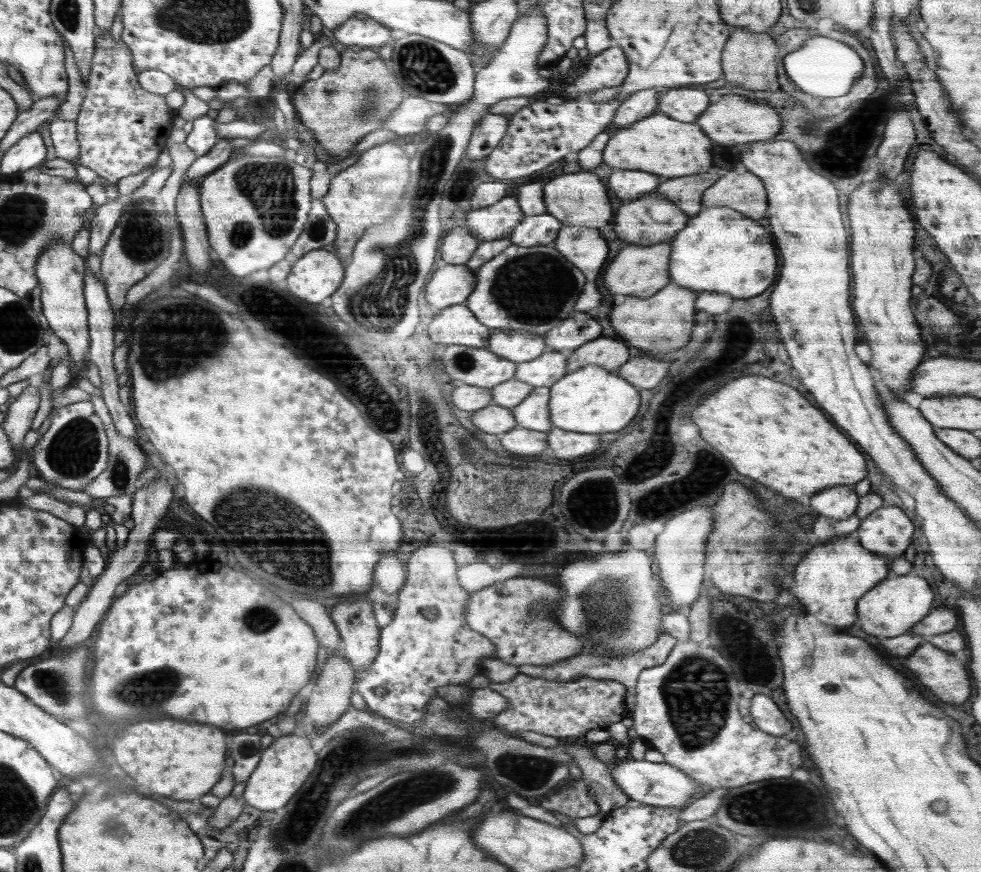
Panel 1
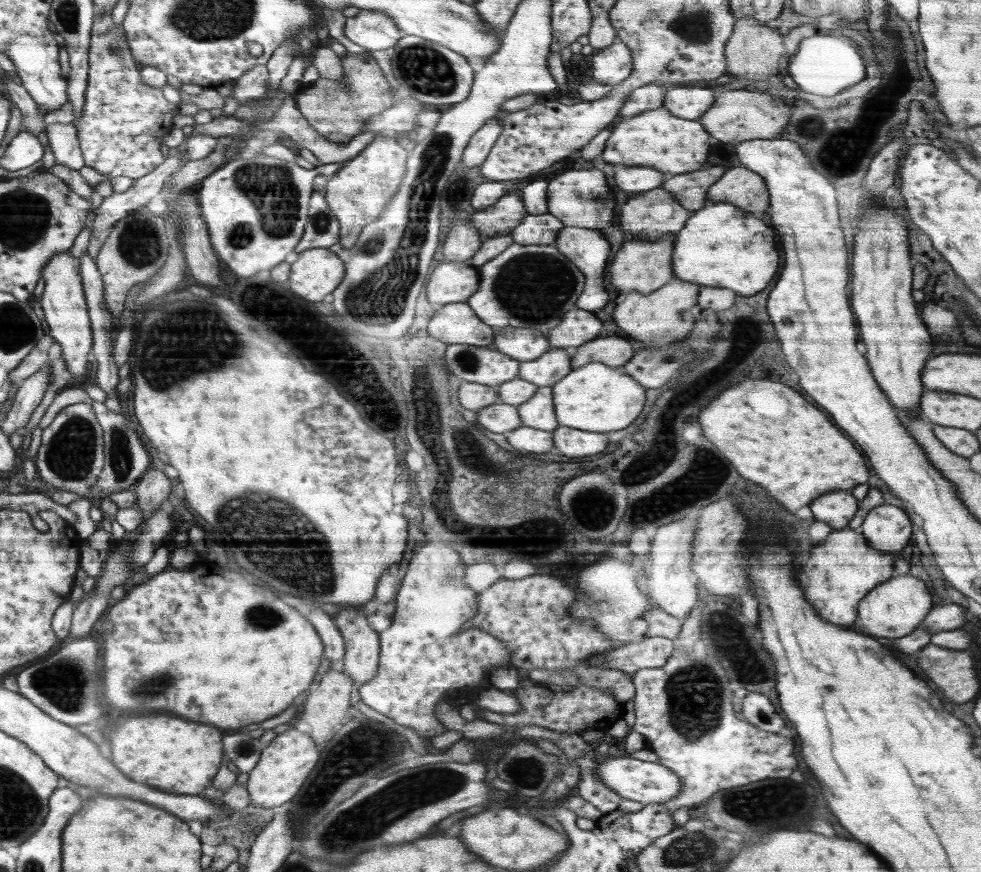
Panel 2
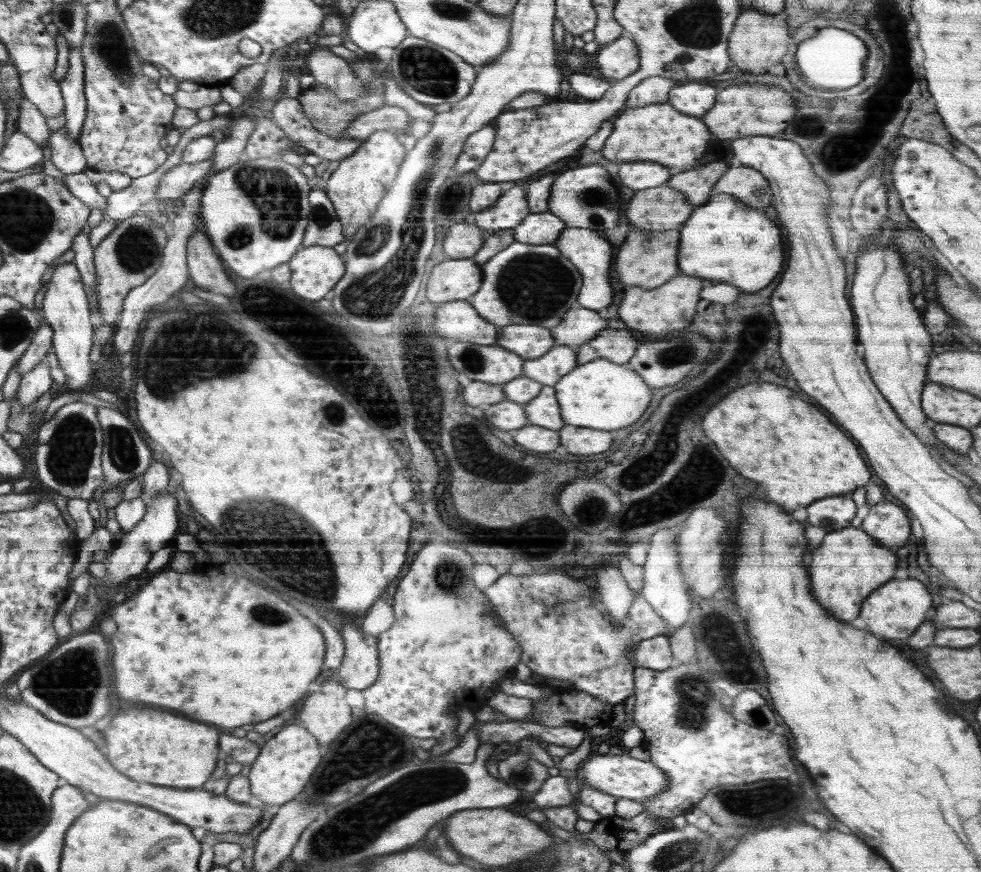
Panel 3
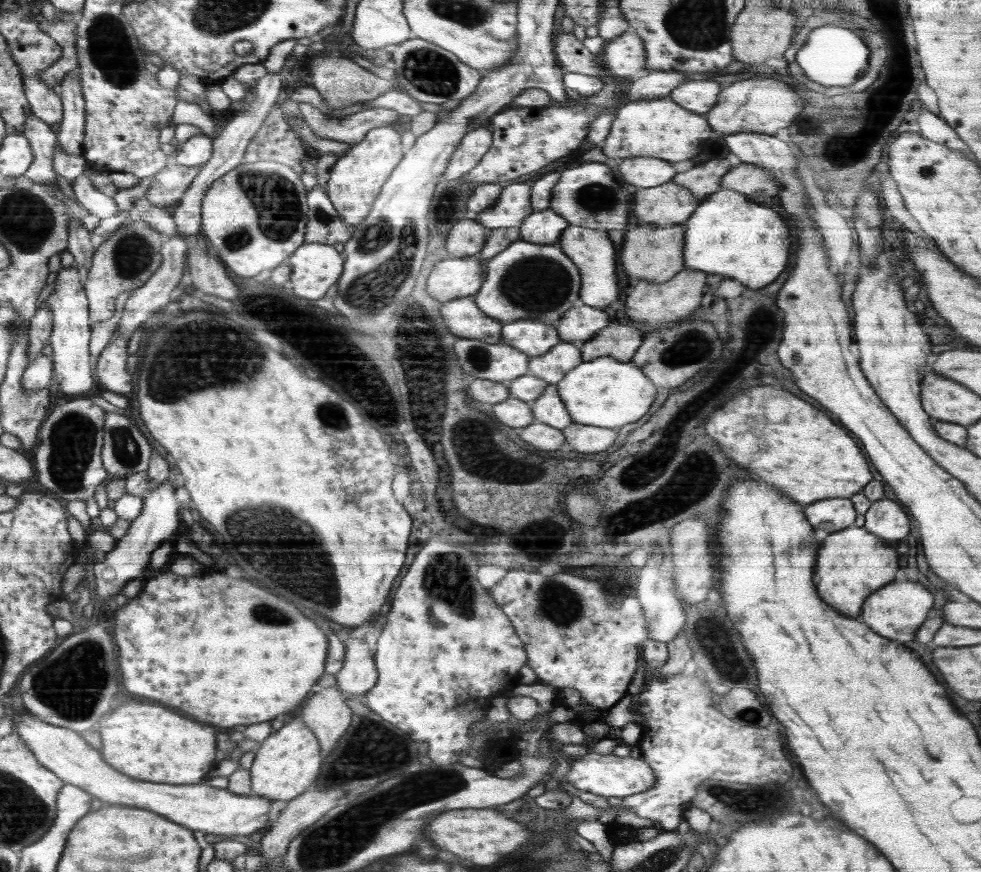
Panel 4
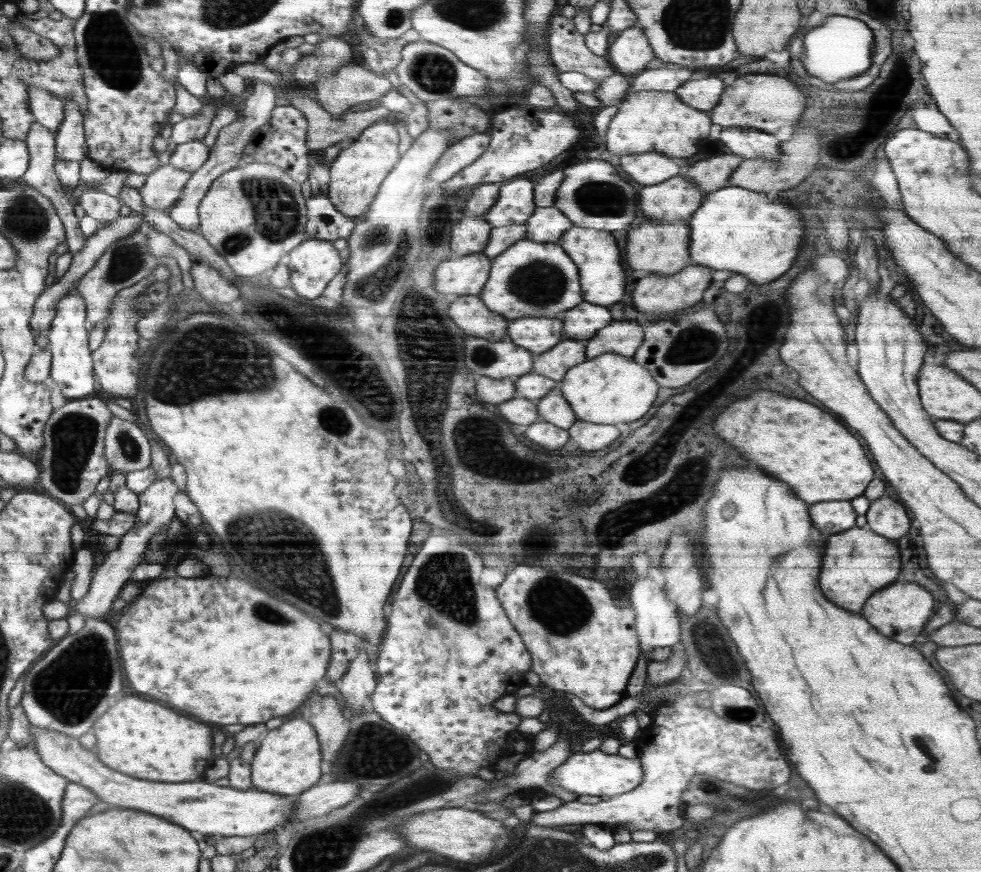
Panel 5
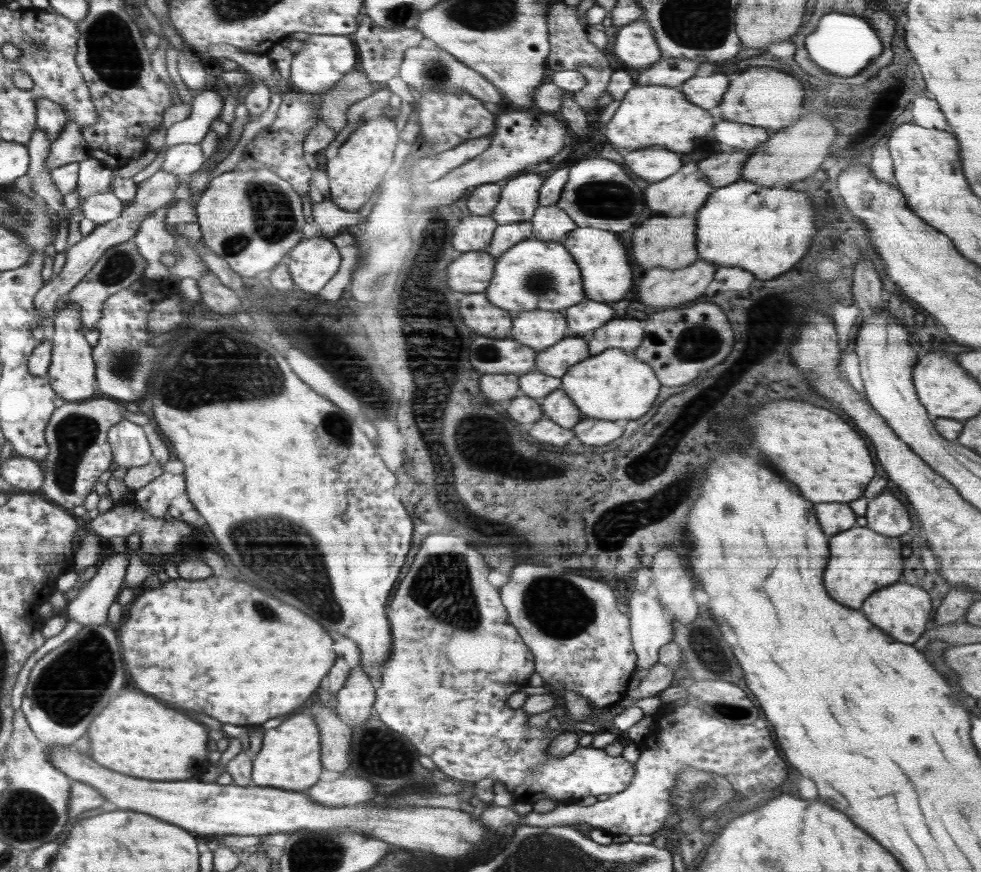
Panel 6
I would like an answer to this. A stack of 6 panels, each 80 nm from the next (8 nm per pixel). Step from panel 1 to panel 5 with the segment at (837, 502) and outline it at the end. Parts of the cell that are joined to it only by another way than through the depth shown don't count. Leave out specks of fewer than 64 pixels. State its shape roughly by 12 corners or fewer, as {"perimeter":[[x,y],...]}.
{"perimeter":[[848,500],[812,504],[808,514],[826,536],[848,530],[856,512]]}

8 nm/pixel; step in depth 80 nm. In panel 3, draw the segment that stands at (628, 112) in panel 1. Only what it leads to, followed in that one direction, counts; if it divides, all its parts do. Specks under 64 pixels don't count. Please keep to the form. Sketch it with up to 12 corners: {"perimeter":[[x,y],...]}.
{"perimeter":[[646,78],[629,91],[625,108],[667,102],[678,82]]}

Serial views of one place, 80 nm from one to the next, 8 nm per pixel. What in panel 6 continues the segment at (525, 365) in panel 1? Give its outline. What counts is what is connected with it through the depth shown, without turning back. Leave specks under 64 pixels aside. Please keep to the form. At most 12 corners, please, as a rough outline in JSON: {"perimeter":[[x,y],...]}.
{"perimeter":[[565,336],[537,353],[533,370],[562,378],[590,356],[586,340]]}

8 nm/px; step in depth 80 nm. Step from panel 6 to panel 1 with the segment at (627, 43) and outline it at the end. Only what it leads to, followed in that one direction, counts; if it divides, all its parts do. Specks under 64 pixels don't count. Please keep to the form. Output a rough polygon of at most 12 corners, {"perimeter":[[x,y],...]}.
{"perimeter":[[619,47],[592,57],[566,88],[579,99],[597,88],[619,86],[628,59]]}

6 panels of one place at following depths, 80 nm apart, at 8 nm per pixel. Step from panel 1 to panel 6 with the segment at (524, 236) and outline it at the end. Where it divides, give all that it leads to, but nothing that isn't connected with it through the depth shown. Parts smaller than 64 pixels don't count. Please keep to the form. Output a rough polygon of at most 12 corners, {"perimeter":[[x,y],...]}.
{"perimeter":[[556,205],[538,207],[532,238],[562,242],[577,226]]}

